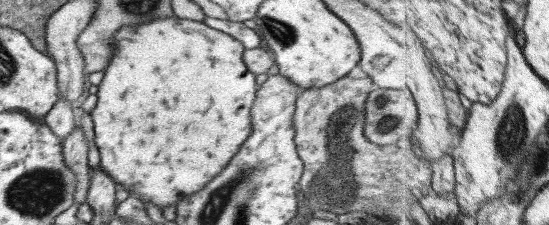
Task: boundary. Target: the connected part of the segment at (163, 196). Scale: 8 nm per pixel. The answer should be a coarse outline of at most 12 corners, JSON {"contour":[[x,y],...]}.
{"contour":[[125,25],[89,111],[99,167],[160,209],[246,141],[236,39]]}

